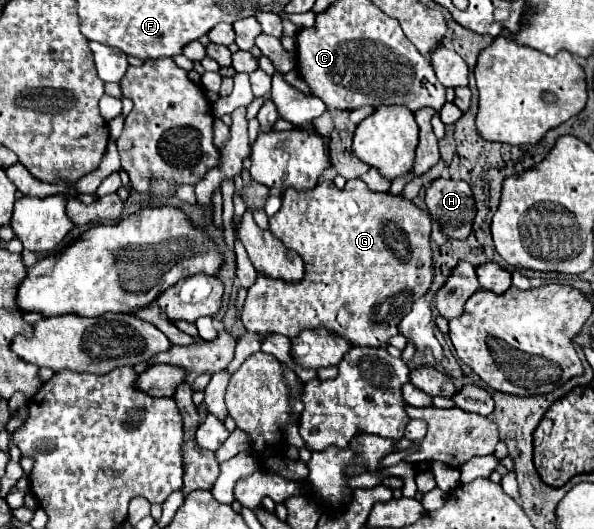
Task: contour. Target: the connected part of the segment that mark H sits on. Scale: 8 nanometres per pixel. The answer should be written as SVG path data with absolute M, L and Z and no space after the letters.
M438 178L426 190L426 206L432 220L448 238L464 240L472 232L476 216L474 196L466 182Z

